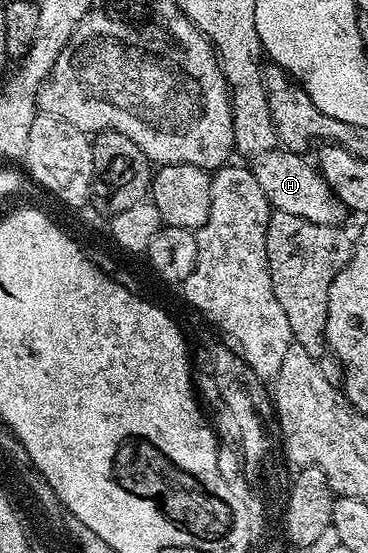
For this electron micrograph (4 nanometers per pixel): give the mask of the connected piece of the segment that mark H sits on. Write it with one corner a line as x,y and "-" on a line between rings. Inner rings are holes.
278,147
265,154
254,157
253,171
257,178
257,186
265,190
265,198
272,209
285,214
297,214
297,218
305,218
318,224
342,225
345,209
335,196
335,191
325,182
318,167
303,161
304,157
297,152
280,150

